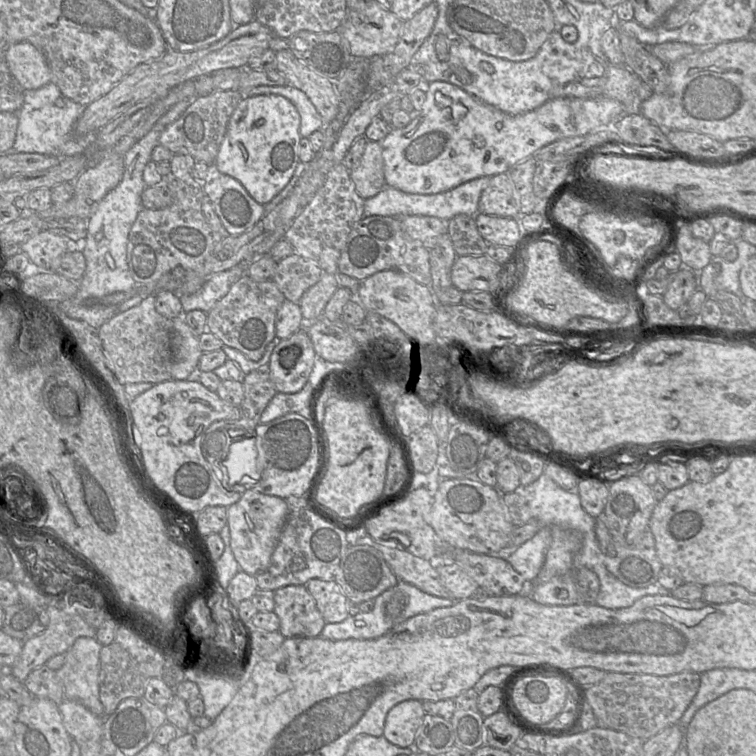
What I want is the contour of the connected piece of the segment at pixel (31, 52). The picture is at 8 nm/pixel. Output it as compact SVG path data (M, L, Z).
M9 44L4 54L10 73L24 90L38 89L51 82L51 72L46 59L33 44Z

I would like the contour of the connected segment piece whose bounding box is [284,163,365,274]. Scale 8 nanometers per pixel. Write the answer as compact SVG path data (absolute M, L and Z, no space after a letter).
M336 164L328 173L323 186L305 206L300 215L284 235L294 253L314 261L324 272L336 274L338 261L347 238L360 220L364 218L364 202L356 191L350 171L342 164Z

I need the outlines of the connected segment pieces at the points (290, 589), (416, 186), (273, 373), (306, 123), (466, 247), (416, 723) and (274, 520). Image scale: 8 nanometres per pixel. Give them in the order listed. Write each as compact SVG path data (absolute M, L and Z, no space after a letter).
M286 585L274 590L274 613L280 620L278 631L285 637L317 637L325 621L305 585Z
M444 81L428 83L425 94L422 109L412 114L410 123L403 128L391 128L380 142L386 185L409 194L442 193L476 178L508 173L542 147L563 138L612 127L614 121L625 114L622 103L607 97L555 98L532 111L510 115Z
M306 327L281 339L268 362L269 375L277 392L296 393L306 384L312 371L315 350Z
M258 86L238 91L243 99L258 95L280 95L288 99L300 115L299 133L303 138L308 138L317 130L323 130L326 125L306 94L293 86Z
M459 214L446 222L457 256L486 254L488 244L477 229L475 216Z
M409 699L396 704L386 716L383 736L399 747L414 747L424 715L420 700Z
M247 489L240 499L227 507L230 546L240 570L257 575L267 569L290 510L284 498Z

